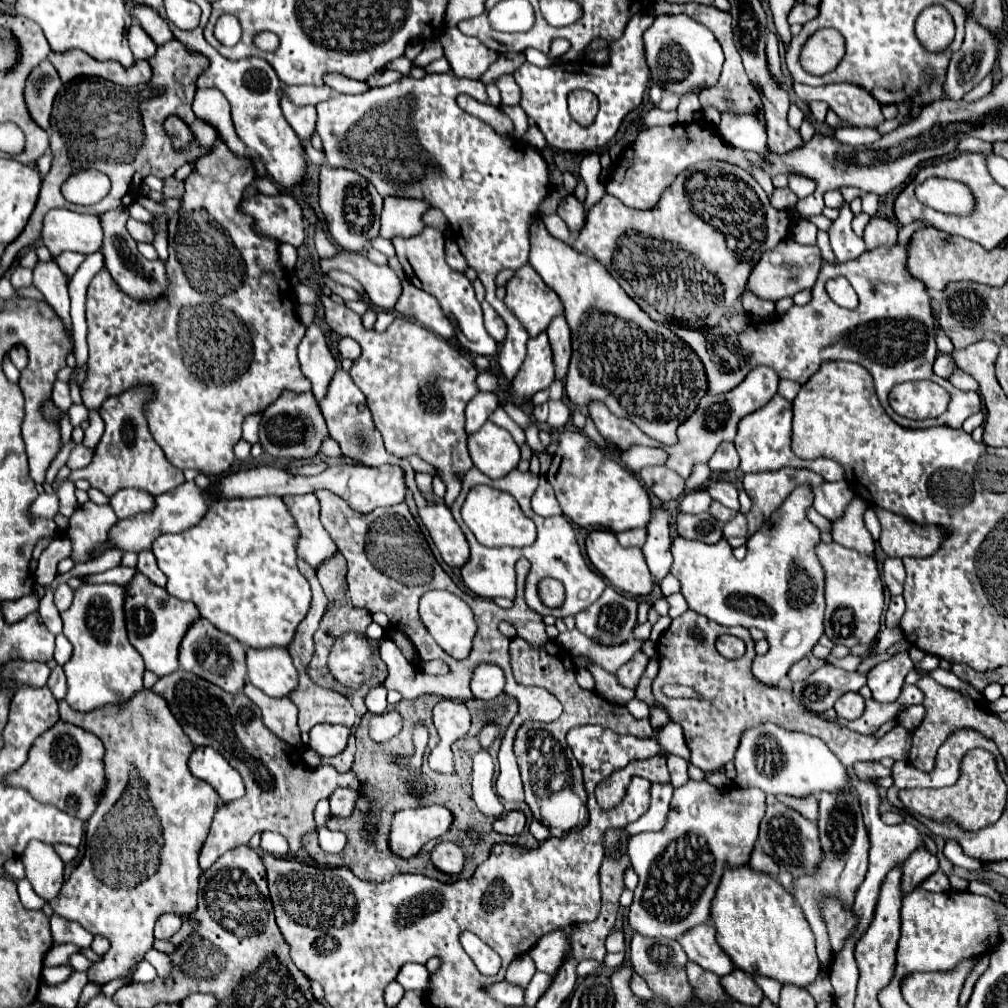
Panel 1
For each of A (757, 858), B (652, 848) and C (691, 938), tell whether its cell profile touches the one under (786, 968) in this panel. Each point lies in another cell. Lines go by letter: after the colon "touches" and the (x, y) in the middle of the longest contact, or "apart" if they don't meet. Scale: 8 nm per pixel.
A: touches (762, 871)
B: touches (718, 886)
C: touches (720, 945)

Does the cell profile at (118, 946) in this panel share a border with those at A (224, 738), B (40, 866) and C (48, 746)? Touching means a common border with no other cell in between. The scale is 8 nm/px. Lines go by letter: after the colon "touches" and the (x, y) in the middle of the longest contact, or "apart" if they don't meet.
A: touches (174, 716)
B: touches (58, 893)
C: touches (103, 758)

